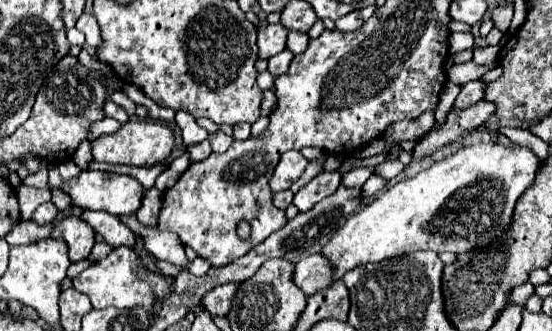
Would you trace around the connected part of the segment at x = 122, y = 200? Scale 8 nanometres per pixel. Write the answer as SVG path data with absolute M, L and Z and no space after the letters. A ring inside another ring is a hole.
M51 165L49 169L49 189L61 189L71 197L71 205L75 207L85 207L93 211L107 211L111 215L129 215L135 213L141 205L141 195L143 187L137 179L129 175L117 175L117 173L105 173L105 171L81 171L77 177L71 181L63 181L57 167Z

